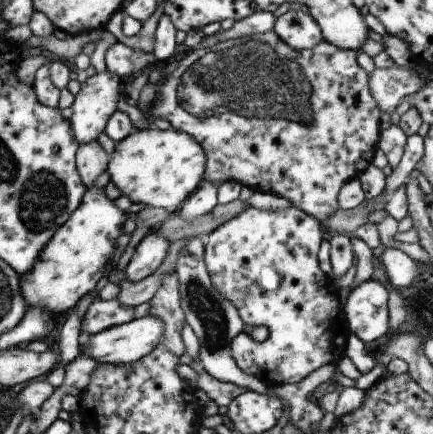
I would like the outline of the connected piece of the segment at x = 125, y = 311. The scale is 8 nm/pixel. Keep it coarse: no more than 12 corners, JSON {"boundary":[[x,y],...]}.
{"boundary":[[98,297],[80,320],[94,335],[129,322],[133,308]]}

